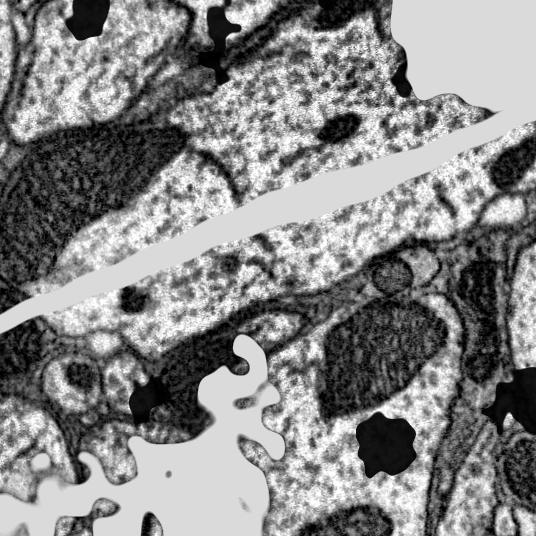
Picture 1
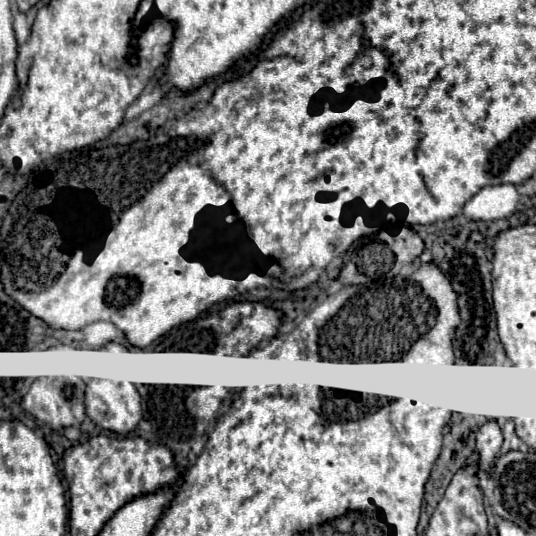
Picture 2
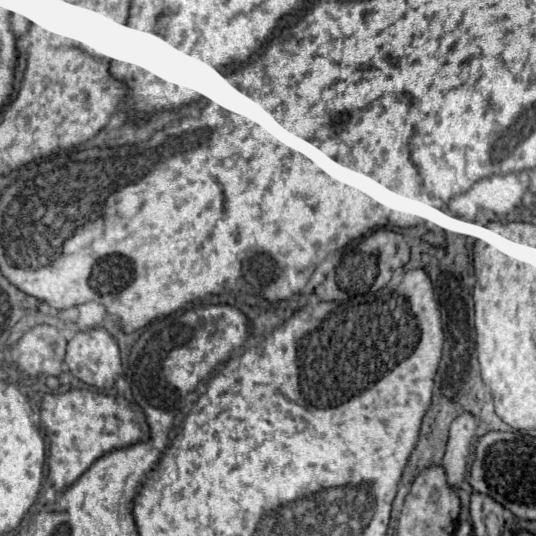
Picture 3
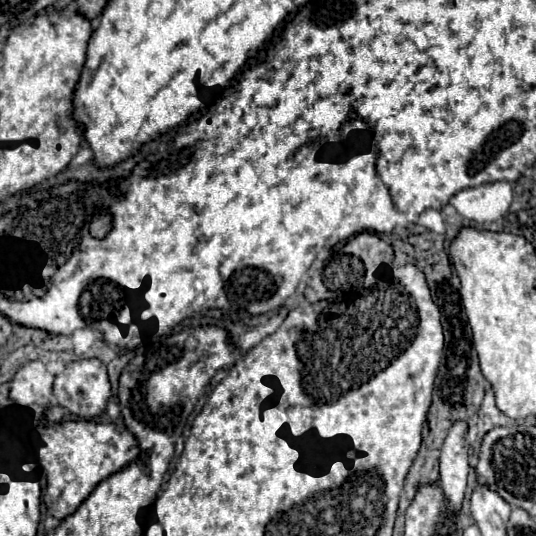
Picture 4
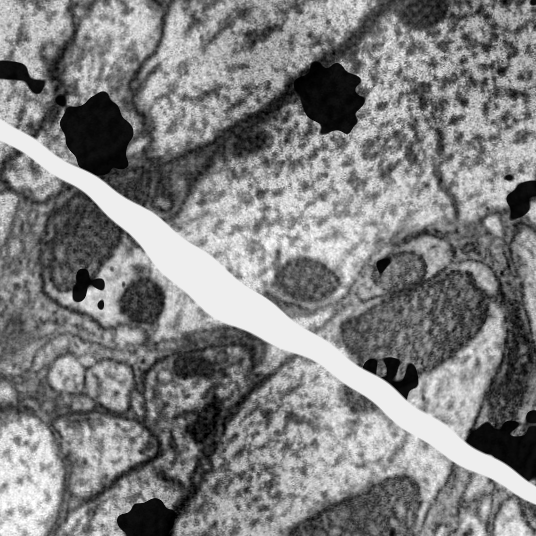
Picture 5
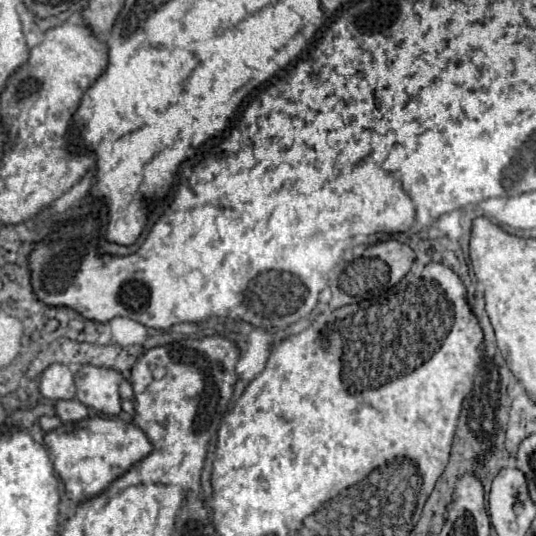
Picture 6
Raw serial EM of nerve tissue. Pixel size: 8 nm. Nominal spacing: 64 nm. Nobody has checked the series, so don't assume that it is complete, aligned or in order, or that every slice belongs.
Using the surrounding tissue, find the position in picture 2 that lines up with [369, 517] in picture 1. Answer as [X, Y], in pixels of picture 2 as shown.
[359, 531]

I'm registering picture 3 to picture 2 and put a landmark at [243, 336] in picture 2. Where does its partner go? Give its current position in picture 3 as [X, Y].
[225, 340]

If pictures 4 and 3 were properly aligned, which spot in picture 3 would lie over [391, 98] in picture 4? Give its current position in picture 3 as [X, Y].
[427, 68]

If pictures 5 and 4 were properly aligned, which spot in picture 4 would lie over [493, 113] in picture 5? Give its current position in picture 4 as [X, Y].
[419, 103]

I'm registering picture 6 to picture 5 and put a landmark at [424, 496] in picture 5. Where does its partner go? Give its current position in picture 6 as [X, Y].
[421, 485]

